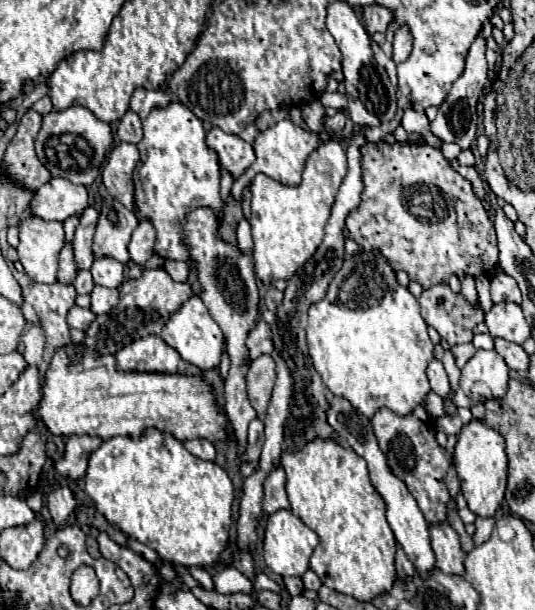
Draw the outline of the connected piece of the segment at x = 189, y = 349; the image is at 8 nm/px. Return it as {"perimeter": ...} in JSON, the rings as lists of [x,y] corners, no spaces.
{"perimeter":[[[199,296],[189,298],[175,314],[171,314],[169,322],[163,326],[161,330],[161,338],[175,348],[183,360],[187,360],[189,364],[197,366],[199,370],[209,370],[209,368],[217,368],[221,362],[221,354],[225,350],[225,340],[223,340],[223,332],[219,328],[219,324],[211,318],[207,306],[203,304],[203,300]]]}

